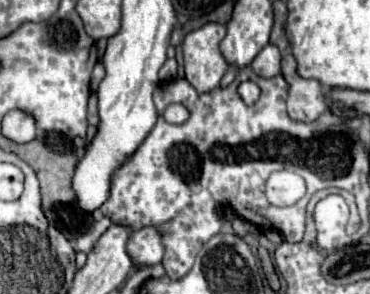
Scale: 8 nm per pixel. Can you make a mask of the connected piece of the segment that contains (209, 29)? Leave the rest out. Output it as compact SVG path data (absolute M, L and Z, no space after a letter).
M206 23L204 27L190 31L182 41L186 79L198 93L216 89L228 69L228 63L220 53L220 41L224 35L224 25Z

